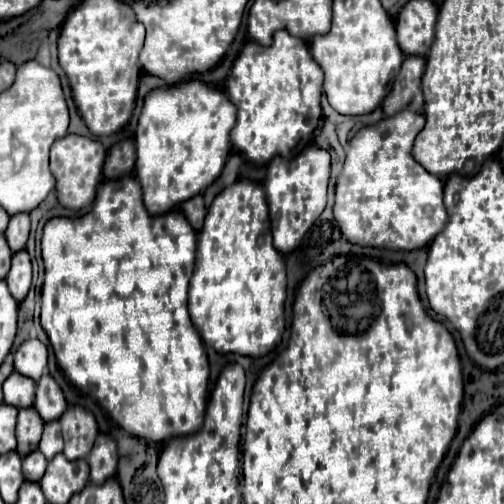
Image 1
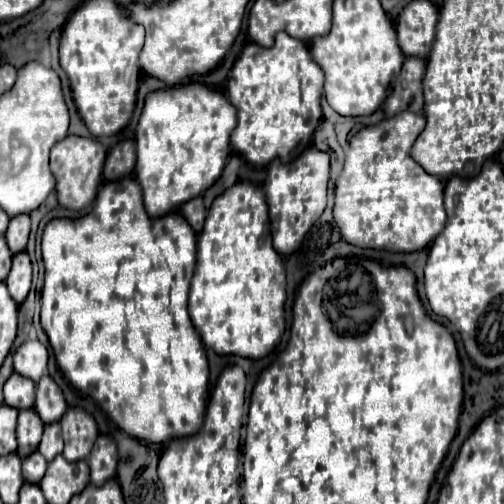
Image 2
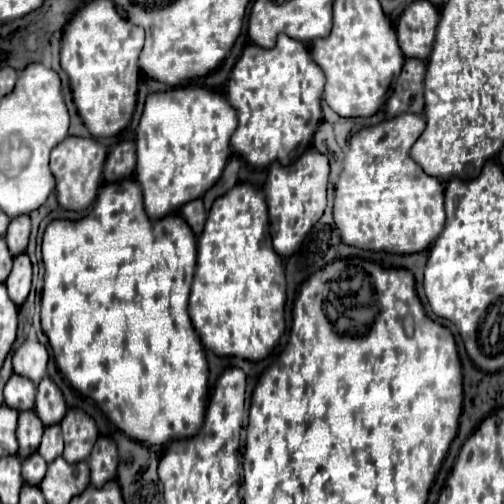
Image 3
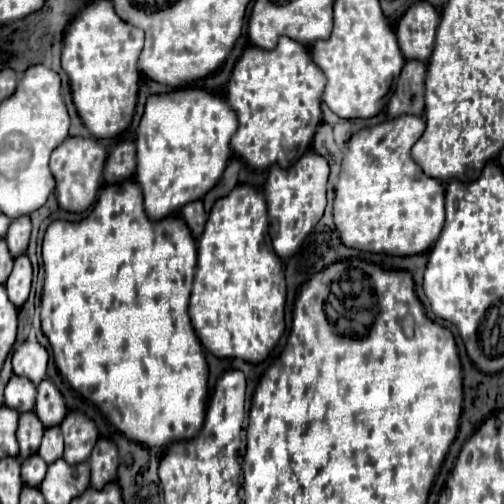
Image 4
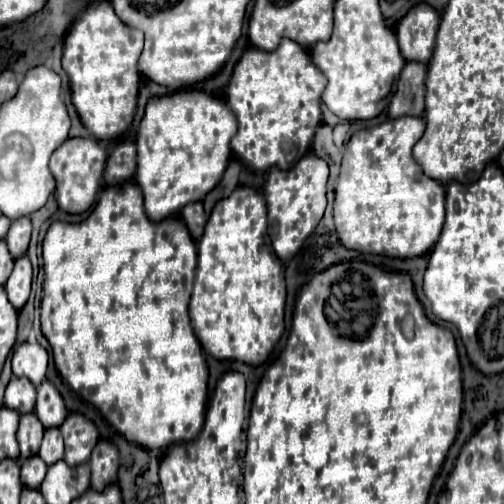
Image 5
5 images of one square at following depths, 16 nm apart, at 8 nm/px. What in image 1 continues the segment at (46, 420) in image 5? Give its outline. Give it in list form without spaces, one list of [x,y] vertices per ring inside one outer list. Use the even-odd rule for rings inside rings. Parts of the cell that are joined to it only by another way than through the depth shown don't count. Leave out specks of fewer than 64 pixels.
[[[44,374],[36,386],[36,402],[34,402],[34,408],[40,414],[40,418],[44,422],[58,420],[64,414],[66,406],[68,404],[56,380],[50,374]]]

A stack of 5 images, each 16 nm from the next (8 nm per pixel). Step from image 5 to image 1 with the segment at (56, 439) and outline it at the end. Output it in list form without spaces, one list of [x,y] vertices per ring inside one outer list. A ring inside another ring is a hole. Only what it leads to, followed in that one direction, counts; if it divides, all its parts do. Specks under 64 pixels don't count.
[[[60,422],[46,424],[38,450],[46,456],[46,460],[52,460],[56,454],[62,452],[62,448],[64,448],[64,440],[60,440]]]

